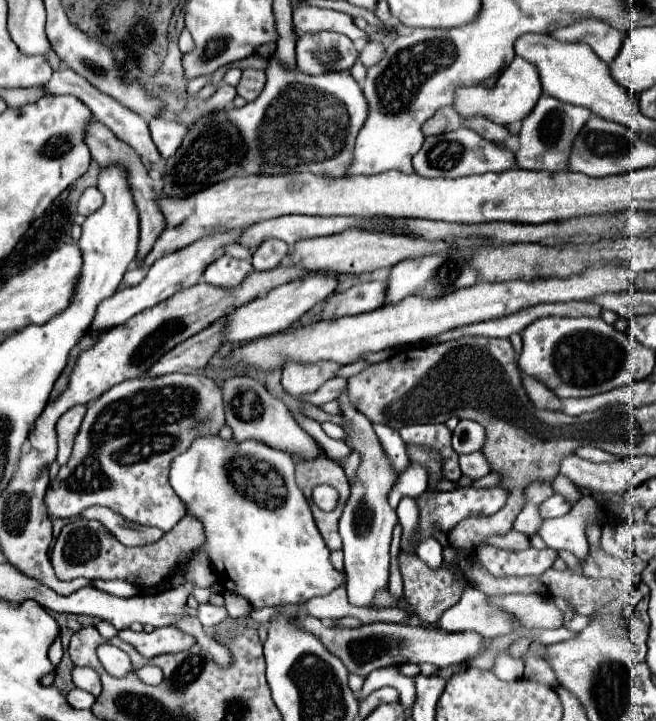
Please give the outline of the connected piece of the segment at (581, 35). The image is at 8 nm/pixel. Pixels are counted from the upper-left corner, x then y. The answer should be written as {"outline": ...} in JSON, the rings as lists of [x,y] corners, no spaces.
{"outline":[[[583,19],[569,27],[555,29],[551,31],[551,35],[557,37],[559,41],[587,43],[595,51],[595,55],[607,65],[611,65],[611,61],[617,57],[617,53],[621,51],[623,39],[625,39],[625,33],[605,25],[603,21],[593,21],[593,19]]]}

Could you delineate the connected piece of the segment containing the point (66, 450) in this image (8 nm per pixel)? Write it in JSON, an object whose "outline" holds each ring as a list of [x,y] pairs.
{"outline":[[[75,405],[69,411],[65,411],[59,421],[57,421],[57,437],[59,437],[59,455],[57,455],[57,463],[65,465],[69,455],[71,455],[71,447],[73,447],[73,439],[79,431],[79,425],[83,421],[87,407],[85,405]]]}

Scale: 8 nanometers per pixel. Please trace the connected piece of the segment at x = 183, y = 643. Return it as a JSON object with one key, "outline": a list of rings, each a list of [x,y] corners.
{"outline":[[[161,627],[161,629],[153,629],[151,633],[137,633],[133,629],[123,629],[119,631],[119,637],[127,643],[131,643],[133,647],[137,647],[137,651],[143,657],[157,657],[157,655],[165,655],[165,653],[181,653],[193,647],[195,637],[183,633],[177,627]]]}

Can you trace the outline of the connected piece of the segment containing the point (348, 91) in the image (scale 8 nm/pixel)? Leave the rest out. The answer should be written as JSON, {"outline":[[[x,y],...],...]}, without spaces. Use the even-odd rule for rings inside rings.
{"outline":[[[269,57],[267,59],[267,67],[265,67],[265,75],[267,75],[267,83],[265,83],[265,89],[263,93],[247,103],[245,107],[241,109],[229,109],[229,121],[233,121],[239,129],[241,129],[241,135],[245,137],[245,145],[249,149],[249,153],[245,155],[245,173],[299,173],[299,171],[311,171],[311,173],[317,173],[317,175],[325,175],[325,177],[339,177],[339,175],[345,175],[347,169],[351,167],[353,163],[353,149],[355,149],[355,137],[359,133],[359,129],[363,127],[363,123],[367,121],[367,115],[369,115],[369,103],[363,95],[363,89],[361,85],[353,79],[353,75],[349,71],[329,71],[329,73],[321,73],[321,75],[307,75],[299,69],[285,69],[277,57]]]}

